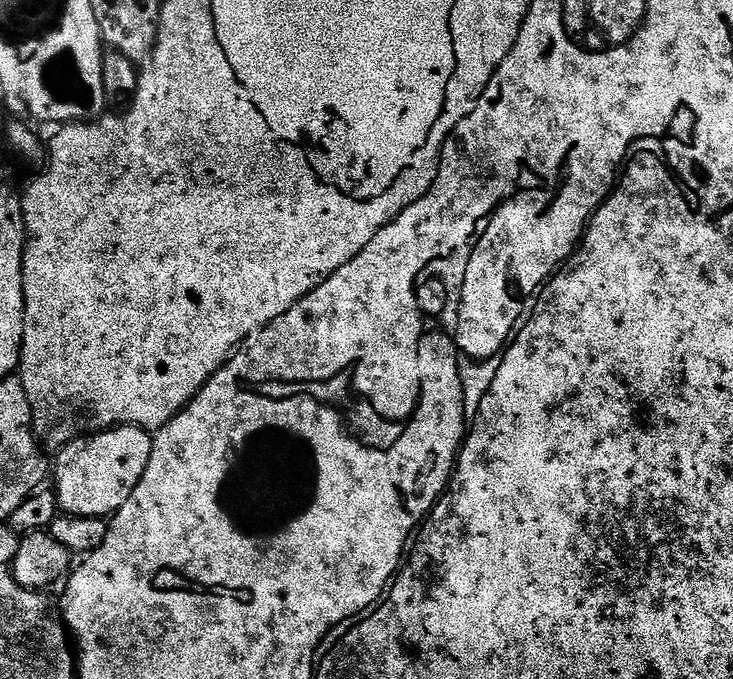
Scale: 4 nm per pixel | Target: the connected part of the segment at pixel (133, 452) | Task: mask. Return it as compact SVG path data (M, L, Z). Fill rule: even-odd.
M131 426L106 428L71 440L54 460L54 491L60 512L70 516L111 517L134 494L152 453L152 436Z

